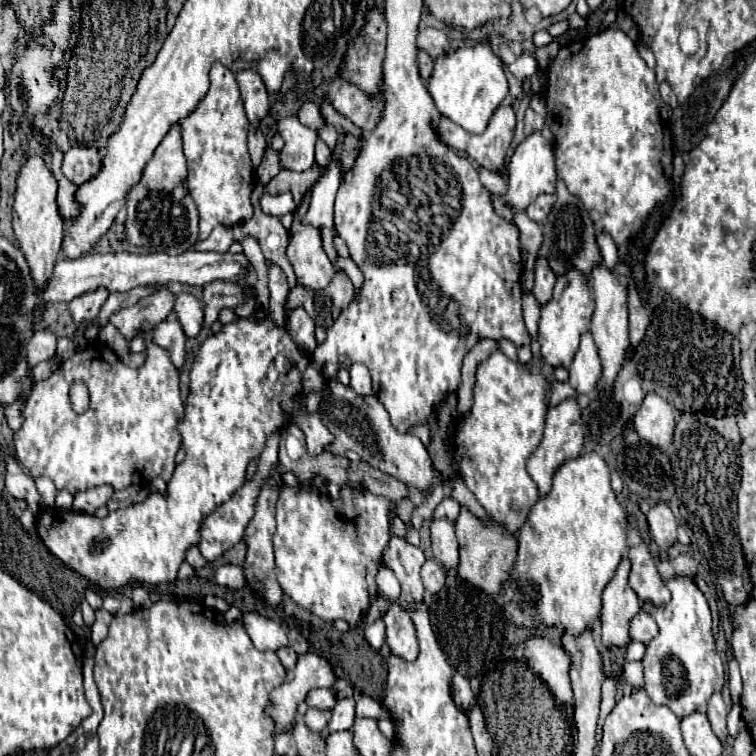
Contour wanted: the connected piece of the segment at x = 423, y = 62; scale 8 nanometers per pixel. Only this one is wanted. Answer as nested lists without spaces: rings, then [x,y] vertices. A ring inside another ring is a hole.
[[[420,51],[420,55],[418,55],[418,69],[420,69],[420,77],[422,77],[424,85],[428,85],[430,77],[432,77],[432,69],[434,69],[434,59],[424,51]]]

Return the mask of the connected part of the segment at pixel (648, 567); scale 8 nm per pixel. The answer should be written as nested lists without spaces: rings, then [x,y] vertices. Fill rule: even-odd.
[[[644,543],[630,549],[630,561],[632,561],[630,587],[638,593],[640,601],[650,599],[652,603],[658,603],[658,605],[666,603],[670,599],[670,591],[662,583],[656,563],[652,561],[650,551]]]

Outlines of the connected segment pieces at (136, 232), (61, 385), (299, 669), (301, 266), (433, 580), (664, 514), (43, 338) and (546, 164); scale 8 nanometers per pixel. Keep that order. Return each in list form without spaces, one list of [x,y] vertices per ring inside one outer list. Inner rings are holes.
[[[174,123],[152,159],[146,163],[140,181],[128,193],[126,235],[132,245],[170,255],[184,253],[198,241],[198,209],[186,191],[186,157],[182,153],[180,123]]]
[[[150,341],[146,353],[146,363],[140,369],[130,369],[112,353],[110,347],[90,343],[86,349],[76,351],[68,361],[64,361],[50,379],[32,385],[32,393],[24,409],[24,425],[14,433],[14,447],[16,459],[34,479],[46,475],[54,481],[58,491],[66,489],[70,493],[98,485],[112,485],[114,491],[122,491],[130,485],[140,485],[142,481],[148,483],[154,477],[170,481],[176,467],[174,457],[182,447],[178,423],[180,417],[184,417],[184,405],[180,399],[178,369],[156,343]],[[74,381],[84,381],[90,391],[90,409],[84,415],[76,415],[70,407],[68,389]]]
[[[314,653],[300,655],[296,667],[288,671],[284,683],[270,693],[270,703],[268,703],[268,707],[266,707],[266,715],[274,721],[274,735],[280,735],[280,733],[286,733],[286,731],[292,729],[292,725],[296,723],[298,705],[306,699],[308,691],[320,689],[320,687],[332,687],[334,681],[336,681],[336,677],[334,677],[332,665],[330,665],[326,659],[322,659],[322,657],[314,655]]]
[[[306,193],[304,205],[296,209],[294,213],[294,225],[290,229],[290,245],[288,245],[288,259],[294,267],[298,285],[304,285],[308,289],[324,289],[328,281],[334,277],[334,269],[330,259],[326,257],[320,241],[320,231],[316,227],[304,227],[300,225],[300,219],[304,217],[308,209],[310,193]]]
[[[434,559],[432,561],[426,561],[422,565],[422,581],[424,581],[424,587],[426,591],[430,593],[438,593],[442,587],[444,587],[444,581],[446,581],[446,571],[442,569],[440,563],[436,563]]]
[[[658,503],[648,511],[646,517],[654,543],[660,547],[660,551],[668,551],[676,541],[676,521],[670,507],[666,503]]]
[[[40,329],[32,335],[30,343],[28,343],[28,363],[30,365],[38,365],[40,361],[46,361],[46,359],[52,359],[56,355],[56,335],[48,329]]]
[[[534,131],[528,135],[514,151],[510,163],[508,163],[508,193],[506,203],[516,209],[526,209],[532,199],[536,199],[542,193],[554,193],[556,191],[556,171],[554,171],[554,145],[552,141],[546,141],[542,131]]]

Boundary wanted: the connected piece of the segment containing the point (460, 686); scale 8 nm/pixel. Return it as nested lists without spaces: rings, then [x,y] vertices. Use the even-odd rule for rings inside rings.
[[[456,673],[456,675],[452,677],[451,691],[454,703],[456,703],[460,709],[464,709],[464,711],[466,711],[468,705],[476,699],[476,693],[472,691],[470,681],[468,681],[464,675],[460,675],[460,673]]]

